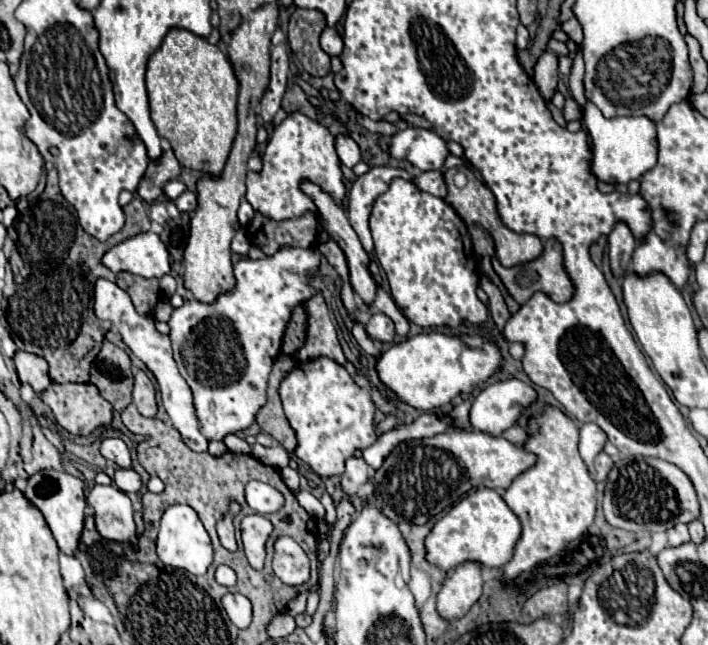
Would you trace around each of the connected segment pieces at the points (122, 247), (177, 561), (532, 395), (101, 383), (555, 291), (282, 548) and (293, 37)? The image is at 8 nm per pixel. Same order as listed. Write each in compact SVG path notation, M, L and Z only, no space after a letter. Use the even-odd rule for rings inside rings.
M141 232L107 250L103 264L115 274L131 272L143 278L161 278L169 274L169 252L155 232Z
M177 504L167 508L167 512L161 518L157 536L157 555L163 564L187 570L195 576L203 576L207 572L207 568L213 562L213 546L203 522L199 520L193 508L187 504Z
M521 380L495 382L481 390L473 400L469 422L471 428L489 436L501 436L519 418L519 412L537 398L537 392Z
M105 340L99 356L91 364L89 382L101 390L101 396L117 412L129 406L131 390L133 390L133 374L131 374L131 360L127 352L111 344L109 340Z
M549 238L549 240L543 240L543 254L537 258L537 260L531 260L527 264L521 264L521 266L513 266L513 268L505 268L499 264L495 252L491 258L491 264L493 264L493 270L497 272L497 276L501 278L501 282L505 284L507 292L511 294L511 298L517 302L517 304L525 304L535 292L543 292L547 294L553 302L567 302L573 294L573 284L569 282L569 276L565 274L565 268L563 268L563 254L561 254L561 244L555 240L555 238Z
M283 536L275 542L273 570L281 582L289 586L301 586L309 580L309 558L297 542Z
M295 8L289 20L289 46L311 76L331 72L331 58L321 50L319 36L325 30L325 18L317 10Z

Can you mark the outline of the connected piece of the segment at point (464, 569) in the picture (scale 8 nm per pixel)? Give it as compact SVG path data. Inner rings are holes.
M465 562L449 572L439 594L437 594L437 612L445 620L463 618L469 608L481 596L481 566L475 562Z

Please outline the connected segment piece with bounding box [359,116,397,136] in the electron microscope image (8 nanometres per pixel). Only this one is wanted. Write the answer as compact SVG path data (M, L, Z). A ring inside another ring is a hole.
M359 116L359 124L365 126L367 130L371 130L371 132L385 134L385 136L393 136L393 134L397 132L397 128L395 128L391 122L387 122L387 120L377 120L377 122L373 122L373 120L365 118L365 116Z

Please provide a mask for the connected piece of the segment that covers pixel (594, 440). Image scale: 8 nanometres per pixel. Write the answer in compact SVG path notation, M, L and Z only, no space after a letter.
M587 422L581 426L581 442L579 442L579 452L589 470L593 470L593 460L599 452L603 452L603 446L607 442L607 434L593 422Z

